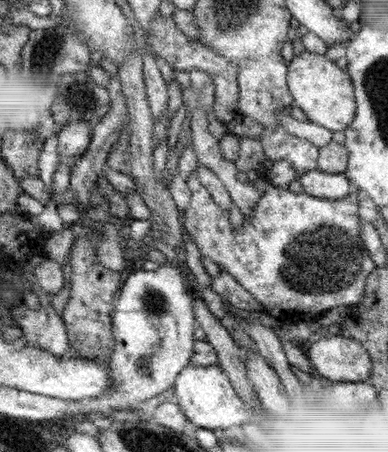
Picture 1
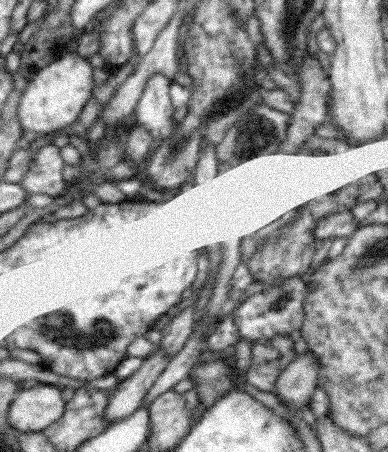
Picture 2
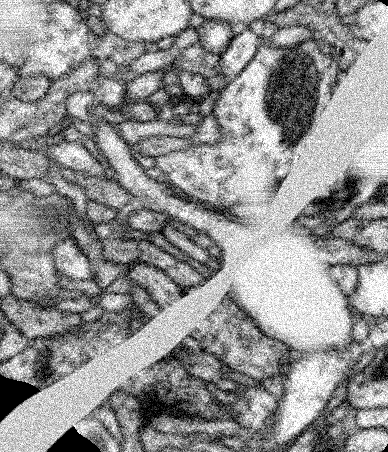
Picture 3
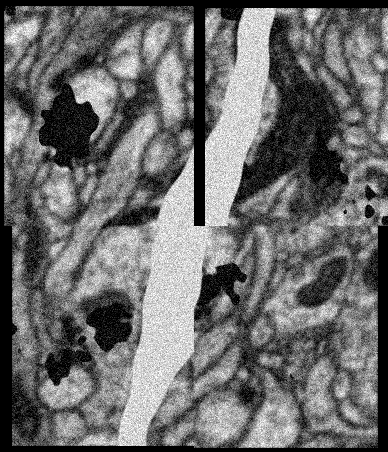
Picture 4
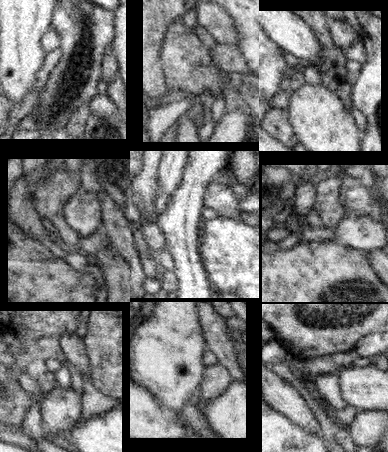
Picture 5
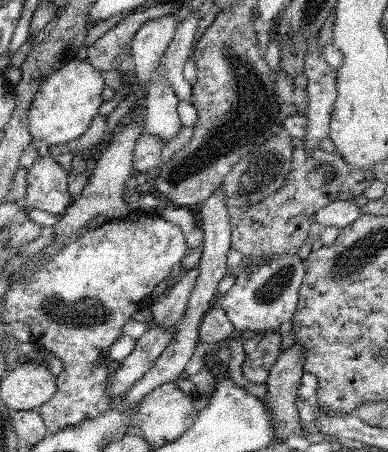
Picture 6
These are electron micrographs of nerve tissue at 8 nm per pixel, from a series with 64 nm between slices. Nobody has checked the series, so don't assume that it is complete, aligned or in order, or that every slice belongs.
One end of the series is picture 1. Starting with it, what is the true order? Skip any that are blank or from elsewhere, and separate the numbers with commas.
1, 3, 5, 2, 6, 4

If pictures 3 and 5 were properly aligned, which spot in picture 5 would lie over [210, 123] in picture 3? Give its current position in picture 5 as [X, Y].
[279, 247]

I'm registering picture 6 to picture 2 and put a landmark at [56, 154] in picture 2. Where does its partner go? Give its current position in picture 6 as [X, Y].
[63, 170]

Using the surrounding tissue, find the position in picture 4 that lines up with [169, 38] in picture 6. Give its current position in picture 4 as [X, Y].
[179, 42]

